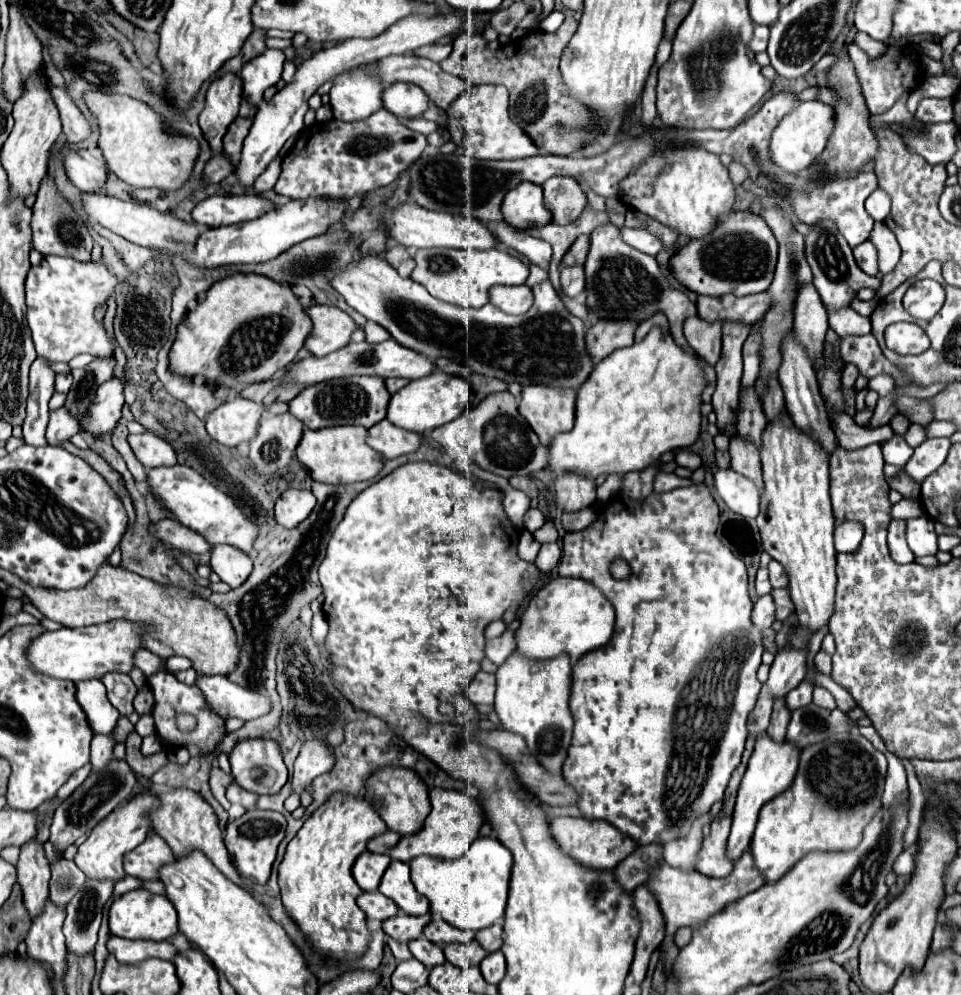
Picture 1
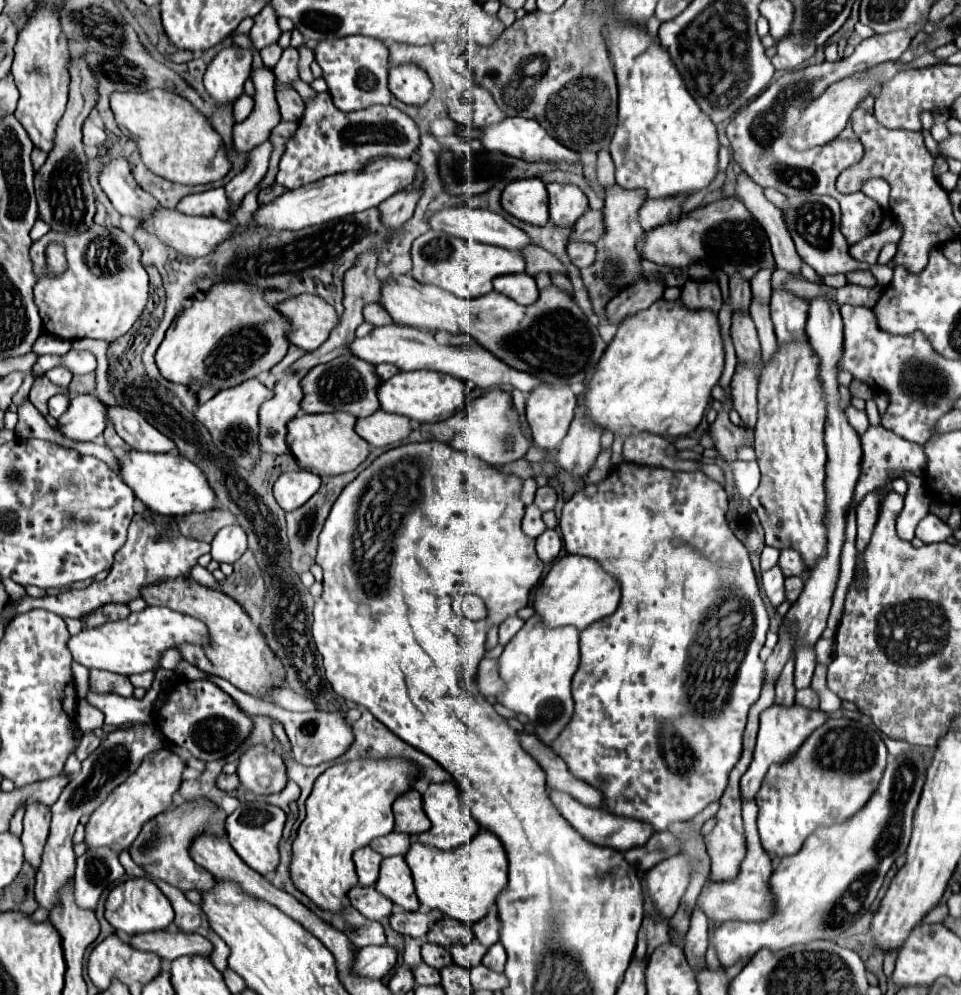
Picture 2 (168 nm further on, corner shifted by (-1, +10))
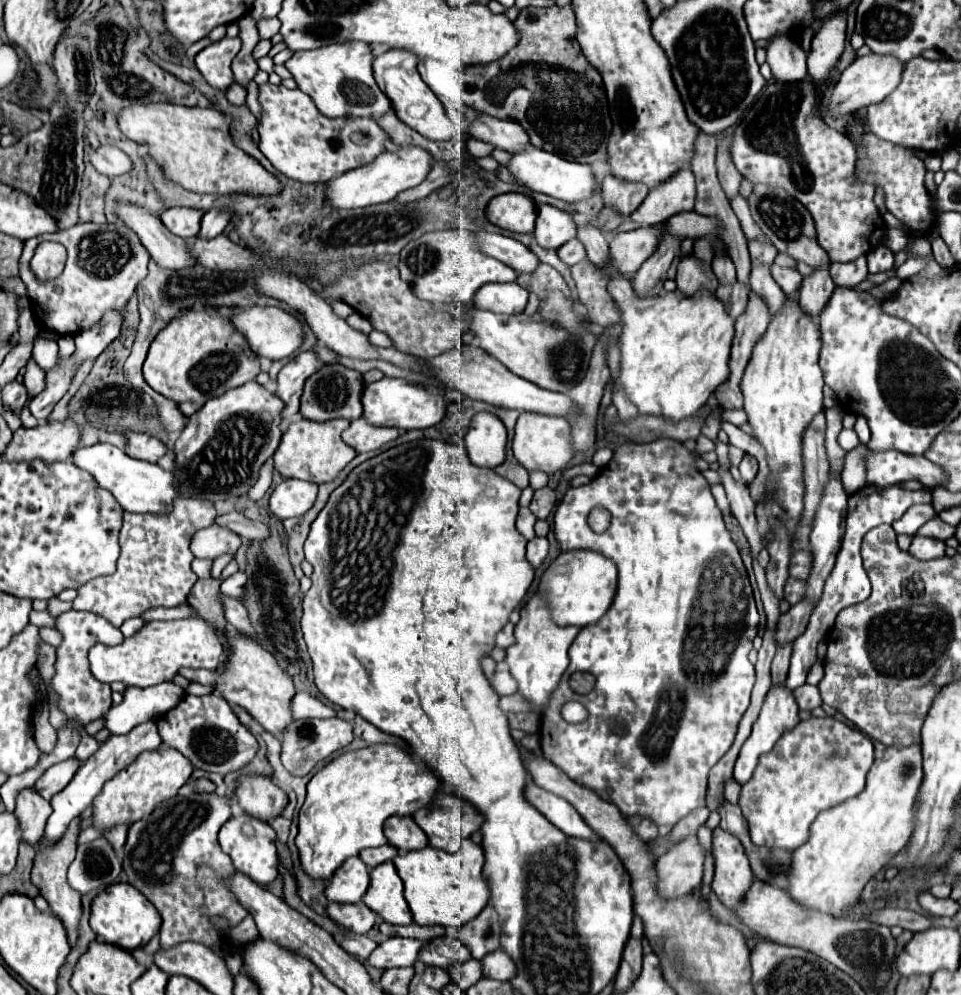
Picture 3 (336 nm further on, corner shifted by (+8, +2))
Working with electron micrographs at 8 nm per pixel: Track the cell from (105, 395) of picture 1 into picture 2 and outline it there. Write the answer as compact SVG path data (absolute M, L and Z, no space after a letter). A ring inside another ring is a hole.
M80 394L58 418L56 430L74 442L94 442L102 436L106 422L106 406L92 394Z

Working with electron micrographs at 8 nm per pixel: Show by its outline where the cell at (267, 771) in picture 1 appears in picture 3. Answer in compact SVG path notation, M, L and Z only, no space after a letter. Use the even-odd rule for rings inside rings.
M243 774L235 782L235 796L241 808L261 820L273 820L287 806L287 794L273 782L271 776Z

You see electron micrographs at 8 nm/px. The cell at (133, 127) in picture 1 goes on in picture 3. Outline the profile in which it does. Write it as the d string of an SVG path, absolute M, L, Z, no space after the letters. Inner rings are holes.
M171 102L135 104L119 112L119 130L137 144L149 146L149 156L159 162L171 182L197 194L275 194L279 182L249 154L239 150L229 136L229 116L213 108L187 108Z

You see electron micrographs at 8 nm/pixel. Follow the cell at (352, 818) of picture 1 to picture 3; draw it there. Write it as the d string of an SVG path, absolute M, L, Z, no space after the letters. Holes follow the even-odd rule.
M369 746L355 752L345 752L339 758L331 760L307 784L307 798L299 812L299 834L295 838L295 846L299 850L303 872L313 880L331 880L335 870L347 858L357 856L359 850L387 844L387 838L383 834L383 822L389 816L411 816L417 808L429 806L437 788L439 778L425 766L413 762L413 758L397 746Z

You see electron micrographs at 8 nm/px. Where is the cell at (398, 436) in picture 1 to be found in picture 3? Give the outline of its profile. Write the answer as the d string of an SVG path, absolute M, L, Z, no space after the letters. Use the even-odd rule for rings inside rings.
M365 418L353 420L351 426L343 432L343 440L353 446L357 452L371 452L379 450L387 442L395 440L399 436L397 428L383 428L383 426L373 426Z

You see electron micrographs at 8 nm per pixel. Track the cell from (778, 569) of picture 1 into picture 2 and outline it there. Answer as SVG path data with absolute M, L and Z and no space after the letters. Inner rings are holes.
M782 550L780 554L780 568L784 570L784 576L802 576L806 570L806 564L802 556L796 550Z

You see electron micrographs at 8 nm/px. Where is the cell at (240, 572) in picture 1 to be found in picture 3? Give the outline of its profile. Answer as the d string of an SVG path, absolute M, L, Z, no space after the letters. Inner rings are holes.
M217 524L195 532L195 538L191 540L191 552L197 558L207 558L207 560L215 560L221 554L235 554L239 546L241 538Z

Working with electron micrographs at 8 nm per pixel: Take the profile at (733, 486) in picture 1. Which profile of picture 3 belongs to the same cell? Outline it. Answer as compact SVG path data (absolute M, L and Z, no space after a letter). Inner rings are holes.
M745 454L743 460L741 460L741 464L739 464L739 472L741 472L743 482L749 484L755 478L755 474L757 474L757 460L753 456Z

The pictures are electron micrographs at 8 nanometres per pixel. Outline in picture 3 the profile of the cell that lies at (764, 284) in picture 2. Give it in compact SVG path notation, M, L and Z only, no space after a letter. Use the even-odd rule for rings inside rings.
M763 240L749 242L749 252L751 252L753 266L767 266L767 268L771 268L771 264L773 264L773 260L777 256L775 246L769 244L769 242L763 242Z

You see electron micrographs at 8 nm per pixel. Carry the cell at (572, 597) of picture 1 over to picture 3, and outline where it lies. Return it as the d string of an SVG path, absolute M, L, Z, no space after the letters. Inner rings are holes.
M589 550L561 552L545 570L539 584L539 594L547 600L553 622L557 626L577 626L577 628L597 622L609 610L615 590L617 590L615 564L603 554Z

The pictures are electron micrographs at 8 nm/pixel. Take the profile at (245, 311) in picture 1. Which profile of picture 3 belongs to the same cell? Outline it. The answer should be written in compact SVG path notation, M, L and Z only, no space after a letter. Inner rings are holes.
M217 308L187 310L183 316L173 318L153 340L143 364L147 384L177 404L185 400L205 404L231 388L255 380L259 372L259 356L251 352L243 334L235 330L231 316L221 316Z

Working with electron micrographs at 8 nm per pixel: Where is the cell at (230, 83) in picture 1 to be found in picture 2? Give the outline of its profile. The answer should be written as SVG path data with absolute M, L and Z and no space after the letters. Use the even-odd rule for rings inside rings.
M228 46L222 48L208 64L204 86L216 102L234 102L244 92L244 82L252 70L252 52Z

